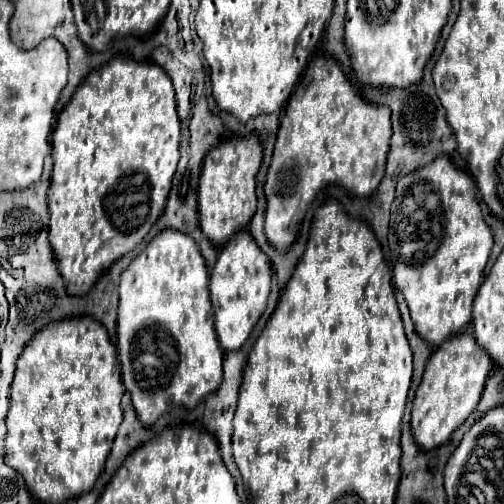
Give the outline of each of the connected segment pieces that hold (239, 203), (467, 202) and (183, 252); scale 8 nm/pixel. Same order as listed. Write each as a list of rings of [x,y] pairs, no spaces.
[[[236,136],[220,142],[208,152],[198,186],[198,214],[200,230],[212,244],[224,246],[228,238],[248,228],[248,222],[256,212],[256,172],[260,164],[262,144],[258,136]]]
[[[438,156],[432,164],[400,178],[388,244],[394,260],[392,278],[406,298],[416,332],[432,346],[464,332],[494,240],[476,202],[474,182],[448,156]]]
[[[162,230],[152,242],[130,262],[120,280],[118,304],[118,358],[122,366],[122,382],[130,392],[132,406],[144,426],[168,414],[174,406],[196,408],[208,394],[216,392],[222,378],[224,350],[214,334],[214,314],[208,294],[208,268],[198,244],[180,230]]]

